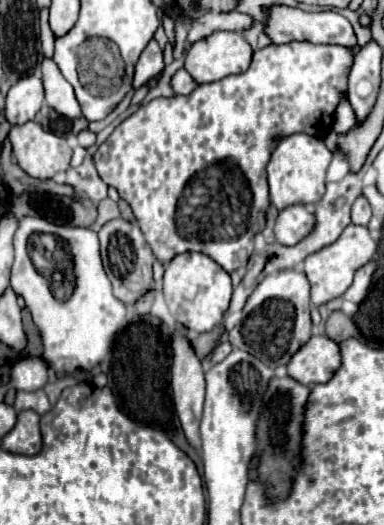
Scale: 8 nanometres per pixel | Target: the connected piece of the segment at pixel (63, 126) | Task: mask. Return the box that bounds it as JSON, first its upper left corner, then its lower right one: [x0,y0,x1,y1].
[39,106,88,136]

